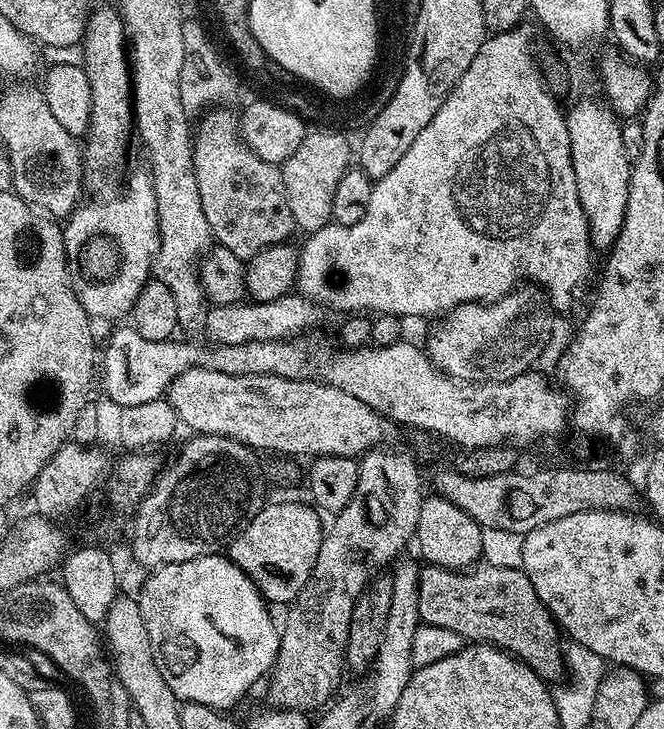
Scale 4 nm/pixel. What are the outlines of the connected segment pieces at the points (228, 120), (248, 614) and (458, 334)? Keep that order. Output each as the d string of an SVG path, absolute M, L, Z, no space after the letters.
M216 106L199 117L200 125L195 125L192 141L194 170L198 178L198 194L202 194L202 214L206 214L206 222L210 222L215 243L247 262L260 251L285 243L289 239L287 236L294 232L296 223L290 214L290 202L286 202L283 171L277 165L263 160L245 142L240 135L240 117L228 108Z
M217 554L214 556L203 556L202 558L190 558L190 562L174 562L173 564L163 564L161 568L151 569L147 573L148 576L144 580L144 585L141 586L140 592L138 591L138 599L140 602L140 609L142 610L142 618L144 620L153 620L156 623L157 632L165 632L166 630L173 629L176 630L180 627L189 630L189 635L191 641L194 642L198 650L198 662L192 664L190 674L185 674L185 676L179 676L178 678L172 679L172 688L176 689L177 697L183 698L185 701L191 702L193 704L201 704L202 706L210 706L211 708L217 710L229 710L256 683L263 681L265 677L271 673L272 662L276 659L278 650L280 649L280 633L281 629L272 621L272 616L268 611L270 611L270 605L267 600L264 599L264 595L256 589L252 579L245 574L234 561L228 559L227 555Z
M517 286L511 292L505 294L500 300L491 302L481 302L478 304L459 304L457 308L453 308L450 312L443 313L440 325L432 332L432 337L426 343L426 351L428 359L431 360L435 368L439 368L441 372L447 376L453 376L455 380L466 380L474 384L485 384L486 382L506 382L510 378L518 378L522 373L529 371L533 367L532 364L544 352L544 347L552 340L552 316L554 317L554 309L548 302L547 296L536 286Z

